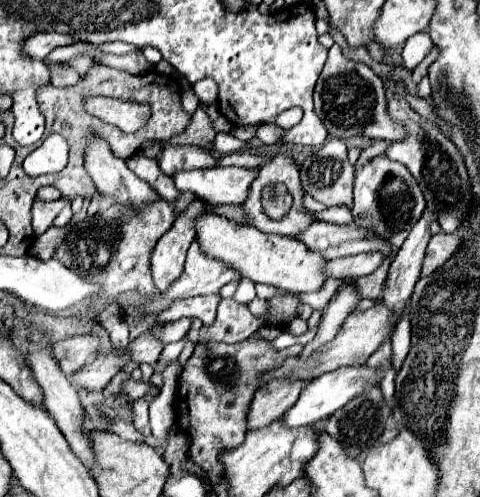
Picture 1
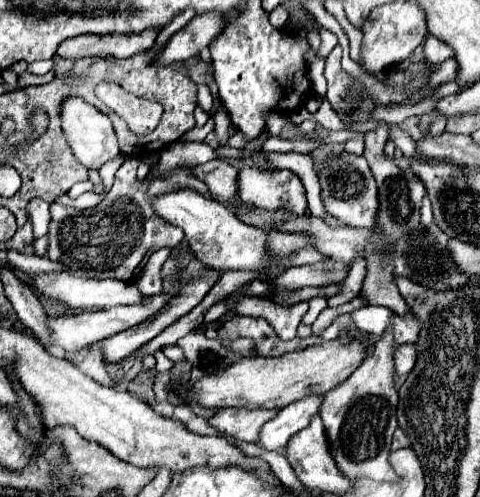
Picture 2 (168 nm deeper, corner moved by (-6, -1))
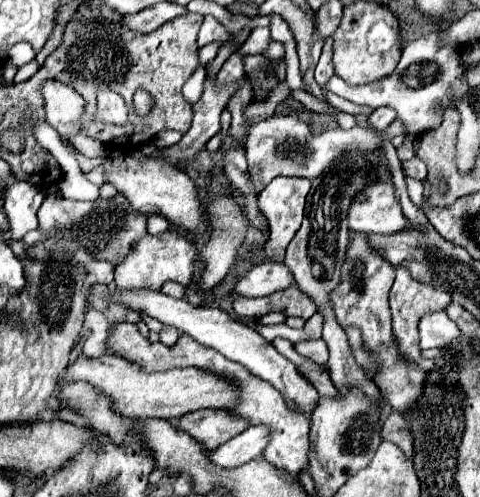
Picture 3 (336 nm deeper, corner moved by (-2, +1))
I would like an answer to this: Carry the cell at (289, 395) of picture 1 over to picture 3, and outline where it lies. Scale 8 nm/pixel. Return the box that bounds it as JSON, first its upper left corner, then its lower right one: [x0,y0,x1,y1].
[176,409,250,451]

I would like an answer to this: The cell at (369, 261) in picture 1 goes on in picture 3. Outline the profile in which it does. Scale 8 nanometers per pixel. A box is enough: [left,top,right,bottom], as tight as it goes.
[234,263,294,297]

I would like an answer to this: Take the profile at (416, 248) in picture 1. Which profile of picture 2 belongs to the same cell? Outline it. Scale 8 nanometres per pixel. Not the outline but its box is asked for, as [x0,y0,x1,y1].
[320,333,398,481]

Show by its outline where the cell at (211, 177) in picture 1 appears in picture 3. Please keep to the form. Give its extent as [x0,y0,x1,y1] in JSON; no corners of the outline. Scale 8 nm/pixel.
[258,177,310,261]

